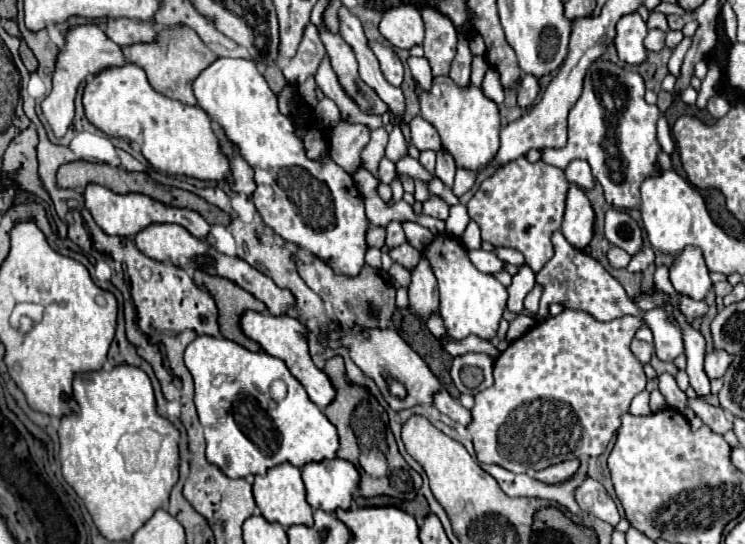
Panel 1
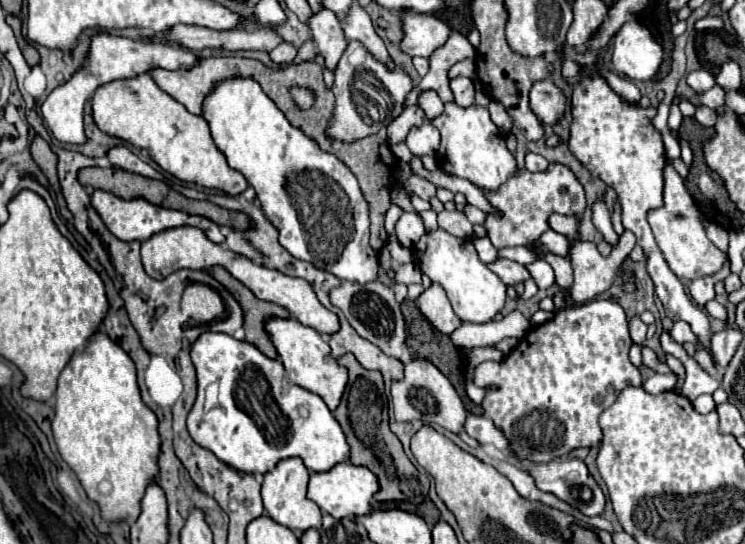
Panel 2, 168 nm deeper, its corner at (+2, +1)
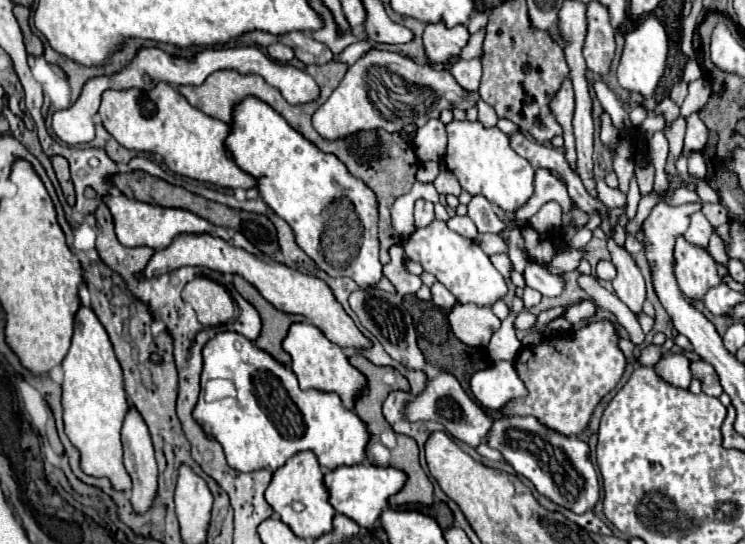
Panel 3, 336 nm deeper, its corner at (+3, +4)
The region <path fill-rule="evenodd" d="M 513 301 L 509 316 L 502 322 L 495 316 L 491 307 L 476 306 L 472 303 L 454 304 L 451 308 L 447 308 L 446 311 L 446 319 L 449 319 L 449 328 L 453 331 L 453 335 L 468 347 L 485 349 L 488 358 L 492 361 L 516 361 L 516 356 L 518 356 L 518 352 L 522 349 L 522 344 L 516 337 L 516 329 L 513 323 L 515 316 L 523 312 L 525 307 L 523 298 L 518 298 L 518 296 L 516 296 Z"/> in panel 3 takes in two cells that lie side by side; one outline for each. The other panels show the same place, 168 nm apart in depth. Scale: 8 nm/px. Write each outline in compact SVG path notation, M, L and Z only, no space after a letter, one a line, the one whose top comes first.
M514 297L509 316L501 322L500 328L491 336L487 346L488 358L492 361L507 360L516 361L518 352L522 349L520 340L516 337L516 329L513 326L515 316L525 310L523 298Z
M457 303L447 308L446 319L449 319L449 328L453 335L463 344L485 350L491 336L501 325L501 320L495 316L491 307L472 303Z

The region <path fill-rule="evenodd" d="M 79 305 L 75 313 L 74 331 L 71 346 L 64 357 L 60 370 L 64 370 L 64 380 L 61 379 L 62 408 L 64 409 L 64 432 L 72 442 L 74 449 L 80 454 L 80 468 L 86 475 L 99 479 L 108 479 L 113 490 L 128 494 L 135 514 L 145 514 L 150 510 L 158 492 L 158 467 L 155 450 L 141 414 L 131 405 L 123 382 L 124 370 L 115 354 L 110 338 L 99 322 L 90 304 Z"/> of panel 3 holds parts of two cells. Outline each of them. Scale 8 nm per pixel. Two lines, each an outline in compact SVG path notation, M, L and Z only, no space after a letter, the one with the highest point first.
M90 304L79 305L79 310L75 313L74 331L71 337L71 346L64 357L60 370L64 370L64 380L61 379L62 408L64 409L64 432L72 442L74 449L80 454L80 468L86 475L99 479L108 479L113 490L125 494L131 493L131 476L127 474L126 466L123 466L123 444L122 425L126 419L126 413L130 410L131 402L123 382L124 370L115 354L114 346L111 345L110 338L99 322L96 314L92 311Z
M131 405L123 419L122 431L123 444L123 466L126 466L127 474L131 476L131 493L128 494L129 501L135 514L145 514L150 510L158 492L158 467L155 459L155 450L141 414L137 408Z

